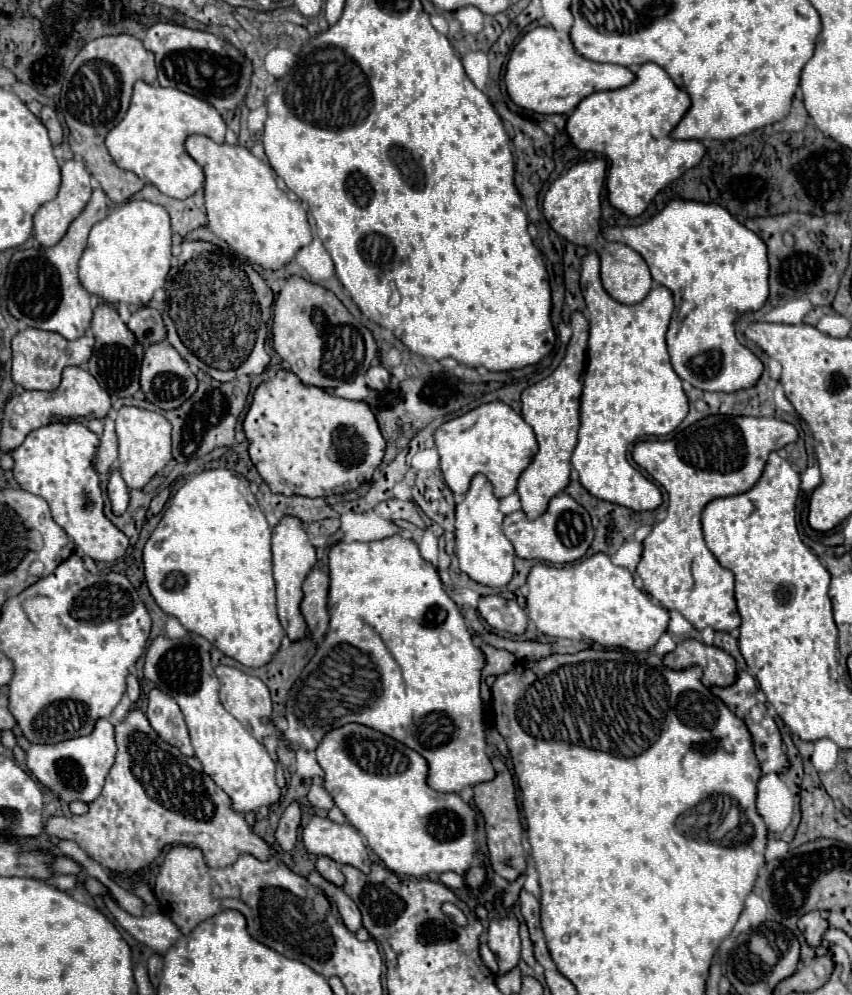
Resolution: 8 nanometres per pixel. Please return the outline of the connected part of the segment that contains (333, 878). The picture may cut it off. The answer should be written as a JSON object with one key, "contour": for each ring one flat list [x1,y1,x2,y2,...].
{"contour":[[320,856,316,860,316,870,318,870,318,874,322,878,326,878,328,882,332,882,334,886,342,886,344,884,344,874,340,872,340,866,334,860,326,858,326,856]]}

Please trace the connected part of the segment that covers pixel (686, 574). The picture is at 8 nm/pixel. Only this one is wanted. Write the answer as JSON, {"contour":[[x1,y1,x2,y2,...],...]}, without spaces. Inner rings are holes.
{"contour":[[708,416,690,428,678,432,674,438,666,442,646,440,638,442,632,450,634,462,644,468,658,484,662,484,668,492,670,508,668,516,658,522,648,538,644,540,642,560,638,564,638,576,644,582,644,590,656,598,664,608,680,612,694,628,704,630,706,626,718,632,730,632,740,626,740,614,734,600,734,574,720,566,716,556,708,550,704,536,702,536,702,522,700,514,704,506,716,498,736,496,748,492,768,462,768,454,774,450,784,448,790,442,796,442,798,430,778,418,750,418,750,416]]}

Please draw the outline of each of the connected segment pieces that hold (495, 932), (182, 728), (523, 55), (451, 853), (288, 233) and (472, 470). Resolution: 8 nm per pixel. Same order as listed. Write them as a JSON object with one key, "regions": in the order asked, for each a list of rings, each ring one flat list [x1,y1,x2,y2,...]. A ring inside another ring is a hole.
{"regions":[[[514,916,494,918,488,926,488,946,496,954,500,972,510,972,520,960,520,936,518,936,518,920]],[[154,688,148,694,146,718,164,742,168,742,170,746,176,746,186,756,194,754,188,728,186,728,186,722,178,704,158,688]],[[538,26,514,46,506,66,506,90,514,104,538,114,570,114,580,100,600,90,616,90,634,82,634,72,618,64,600,64,576,54,570,34]],[[346,724,324,736,316,748,316,758,326,772,324,786,332,794,336,806,344,812,348,822,366,836,368,846,378,854,388,870,400,876,422,878,432,872,464,874,472,866,476,852,476,812,460,798,460,794,442,794,426,784,428,762,418,752,368,726]],[[190,136,186,152,202,166,206,174,204,198,210,230,222,238,234,252,266,270,284,268,294,254,312,242,312,230,306,210,300,202,292,202,286,192,276,186,272,168,258,160,244,146,216,144,208,136]],[[504,402,482,404,464,416,442,424,436,430,436,446,444,480,454,494,468,492,470,480,476,474,484,474,492,482,496,498,506,498,516,490,520,474,538,452,532,426]]]}

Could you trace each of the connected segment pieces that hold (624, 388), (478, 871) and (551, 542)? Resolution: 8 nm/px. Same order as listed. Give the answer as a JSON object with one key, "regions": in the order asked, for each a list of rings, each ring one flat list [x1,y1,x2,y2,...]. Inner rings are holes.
{"regions":[[[590,252,582,260,580,288,590,310,590,340,580,406,580,432,572,454,572,466,578,470,582,486,592,496,626,506,634,512,654,510,662,504,660,488,642,474,636,474,626,462,626,452,628,446,642,436,670,434,688,414,688,396,666,350,666,330,674,300,668,288,656,286,640,304,626,306,616,302,602,286,600,258,596,252]],[[480,864,474,866,474,868,470,868,468,874,466,874,466,882,470,886,480,886,484,882,484,878,486,878,486,872,484,872,484,868]],[[558,494,550,500,548,510,536,520,528,520,522,510,508,514,504,518,504,534,512,542,518,558,564,564,574,562,586,554,594,538,594,528,590,524,590,514,572,496]]]}

